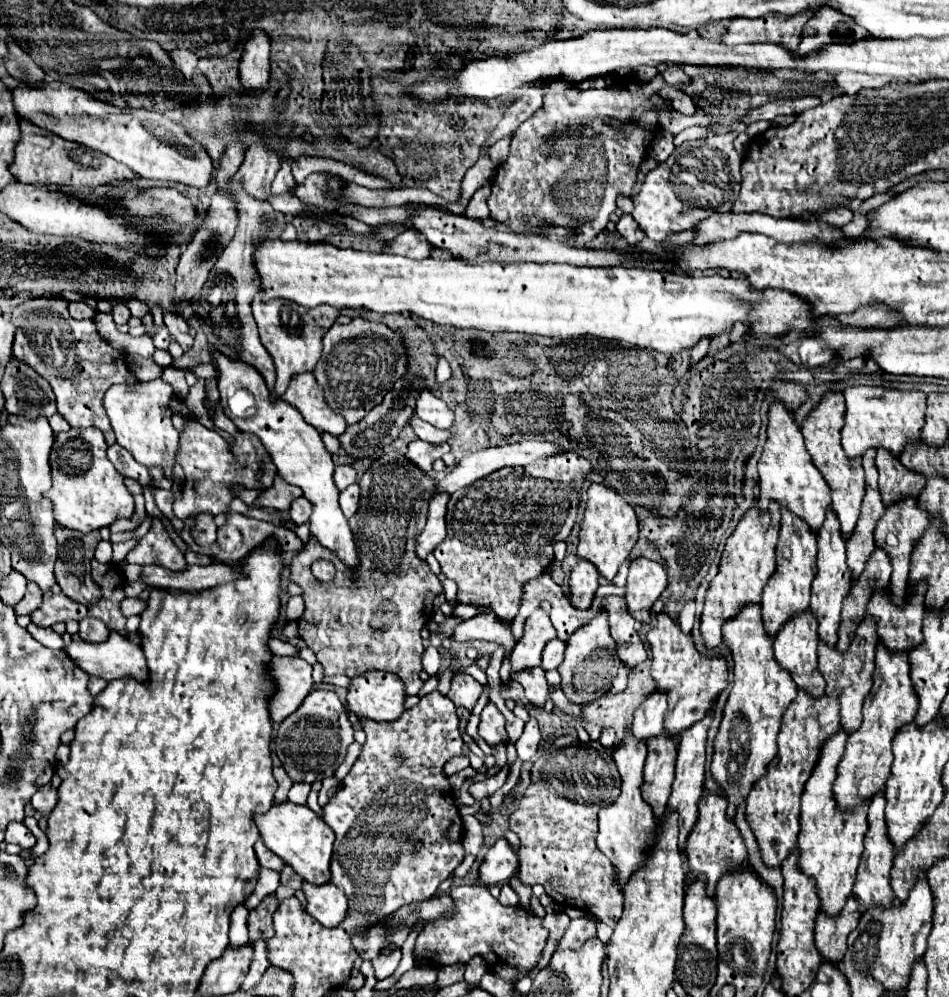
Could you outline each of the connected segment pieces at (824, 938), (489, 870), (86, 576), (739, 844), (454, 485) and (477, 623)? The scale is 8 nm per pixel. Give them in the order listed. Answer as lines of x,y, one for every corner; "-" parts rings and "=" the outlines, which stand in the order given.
852,894
838,916
820,914
816,918
816,948
828,962
840,962
846,954
846,938
856,928
860,918
860,904
=
500,838
484,856
480,864
480,880
486,884
500,884
500,882
510,882
512,888
520,896
520,904
528,908
528,900
532,890
524,886
518,880
518,856
516,850
506,842
506,838
=
58,526
54,534
58,540
58,560
54,570
58,586
76,602
96,602
100,592
90,576
90,560
94,558
94,550
102,540
100,534
80,534
62,526
=
704,792
704,796
698,802
698,822
692,828
688,840
686,840
686,858
688,858
688,866
692,870
694,876
704,874
706,876
706,894
714,896
714,888
720,876
724,876
726,872
738,868
748,852
744,846
744,840
740,836
740,830
736,826
736,822
732,818
728,818
728,800
722,794
710,794
=
524,440
524,442
518,442
518,444
512,444
512,446
494,446
494,448
486,448
486,450
480,450
480,452
474,452
470,456
464,456
452,470
450,474
436,484
436,492
448,492
448,494
454,494
456,490
460,488
466,488
470,484
474,484
476,480
480,478
486,478
488,474
492,474
494,470
500,470
504,466
526,466
530,464
532,460
540,458
540,456
548,456
548,454
556,454
560,452
562,448
556,446
556,444
550,444
550,442
532,442
532,440
=
488,608
486,612
462,622
456,626
454,630
454,638
468,642
468,640
484,640
484,642
492,642
504,648
504,660
502,660
502,668
500,668
500,678
502,682
510,682
510,652
512,646
516,644
514,634
510,630
510,626
504,624
502,618
498,618
492,608

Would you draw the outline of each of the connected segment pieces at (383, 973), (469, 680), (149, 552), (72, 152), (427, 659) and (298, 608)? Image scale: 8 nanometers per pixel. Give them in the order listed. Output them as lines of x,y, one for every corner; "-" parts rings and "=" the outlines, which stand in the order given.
388,944
388,946
384,948
384,952
380,952
380,954
372,960
372,966
374,966
376,978
378,978
378,980
388,978
388,976
398,968
400,958
402,958
400,948
396,948
396,944
=
456,670
452,676
452,686
448,692
448,698
456,704
456,706
464,706
468,710
472,710
472,706
476,704
478,696
482,694
482,686
468,674
=
150,516
150,530
138,544
128,552
126,564
158,564
168,570
184,570
186,560
180,548
170,538
166,526
160,518
=
22,132
20,140
14,148
14,160
10,164
12,176
22,184
32,186
50,186
50,184
68,184
72,188
94,188
100,184
116,184
126,178
138,178
128,166
108,158
98,150
90,150
86,146
78,146
76,142
68,142
52,132
=
428,646
428,648
424,650
422,666
424,666
424,672
428,672
430,676
438,674
438,670
440,670
440,654
438,654
438,650
436,650
434,646
=
300,595
292,596
286,608
286,618
288,621
298,620
305,609
303,598

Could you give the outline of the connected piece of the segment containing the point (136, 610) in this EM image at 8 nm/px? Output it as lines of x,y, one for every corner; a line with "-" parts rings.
126,598
120,604
120,610
125,617
138,615
146,609
146,602
141,599

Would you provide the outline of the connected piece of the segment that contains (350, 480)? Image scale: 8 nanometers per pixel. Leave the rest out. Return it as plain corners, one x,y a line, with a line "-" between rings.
340,464
340,466
336,466
336,470
334,470
334,482
336,482
338,490
344,490
346,486
354,484
356,480
358,480
358,476
356,476
356,470
352,468
352,464

